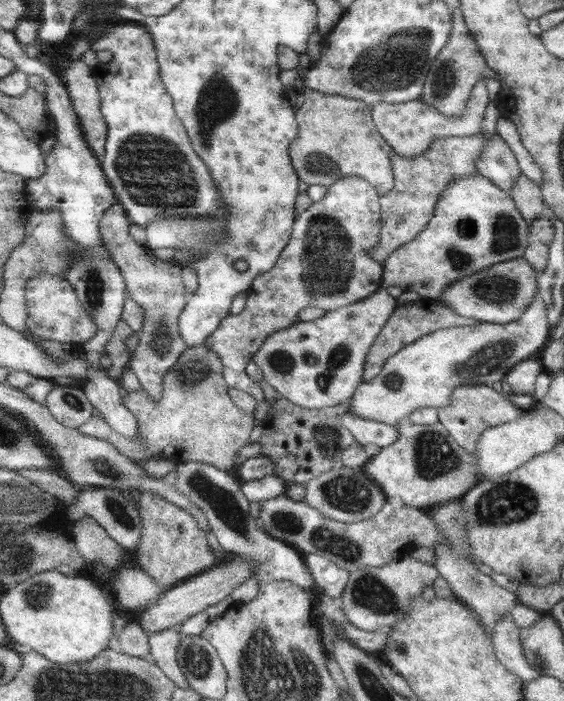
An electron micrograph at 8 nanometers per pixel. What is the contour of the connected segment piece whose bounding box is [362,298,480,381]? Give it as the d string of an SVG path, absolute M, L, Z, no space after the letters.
M422 298L418 301L412 301L410 305L398 305L392 311L388 321L380 329L378 337L372 341L370 349L368 349L366 361L364 361L362 380L371 381L382 370L388 358L396 354L404 346L412 344L412 342L422 338L424 334L430 334L434 330L437 331L454 326L476 326L476 324L480 324L480 321L458 314L455 310L448 307L448 305L445 305L441 299Z

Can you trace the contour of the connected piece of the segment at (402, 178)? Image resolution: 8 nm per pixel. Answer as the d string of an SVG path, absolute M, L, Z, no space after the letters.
M487 134L449 137L435 141L425 154L404 158L396 152L390 154L393 168L394 186L386 194L379 195L380 203L380 244L370 250L370 255L384 264L392 251L410 242L420 234L435 212L440 194L452 180L458 180L468 174L476 174L476 160L484 154L487 146Z

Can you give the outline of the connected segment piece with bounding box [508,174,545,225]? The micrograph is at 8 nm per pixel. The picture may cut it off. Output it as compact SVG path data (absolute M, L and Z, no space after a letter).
M524 174L518 176L508 193L528 225L532 224L536 218L542 218L545 205L541 198L540 187L536 186L532 180L528 180Z

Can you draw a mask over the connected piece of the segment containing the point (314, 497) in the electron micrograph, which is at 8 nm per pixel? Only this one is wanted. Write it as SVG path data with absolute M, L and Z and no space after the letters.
M346 466L332 468L328 472L318 474L304 486L306 495L303 502L323 516L337 522L363 522L380 512L388 500L380 486L362 469L356 470Z

